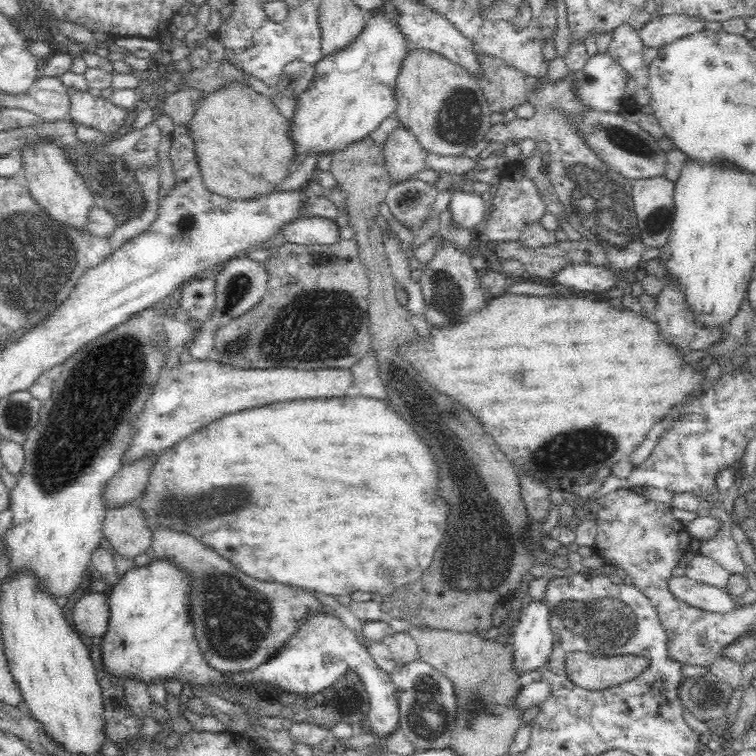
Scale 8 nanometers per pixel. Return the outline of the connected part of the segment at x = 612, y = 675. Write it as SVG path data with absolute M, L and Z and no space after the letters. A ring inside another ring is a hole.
M583 652L566 653L565 667L568 679L588 691L602 691L634 680L646 673L652 664L646 656L595 656Z

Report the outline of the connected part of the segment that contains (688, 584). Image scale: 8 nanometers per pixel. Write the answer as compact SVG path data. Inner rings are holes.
M686 576L672 577L668 582L668 589L676 600L705 612L726 614L740 605L726 590L696 582Z

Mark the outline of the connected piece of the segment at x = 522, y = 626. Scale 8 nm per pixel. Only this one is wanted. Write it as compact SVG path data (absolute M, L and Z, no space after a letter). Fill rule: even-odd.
M531 599L528 607L513 616L516 620L511 639L514 673L526 681L530 672L549 661L554 645L546 600L536 602Z

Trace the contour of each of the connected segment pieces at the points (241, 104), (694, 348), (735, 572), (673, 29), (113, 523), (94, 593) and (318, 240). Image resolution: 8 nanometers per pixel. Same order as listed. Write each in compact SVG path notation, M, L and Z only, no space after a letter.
M226 82L226 84L218 86L216 90L212 90L208 94L204 93L204 96L198 100L193 115L190 122L188 122L187 132L190 135L191 144L194 145L193 151L201 172L201 177L203 178L203 183L207 190L213 194L224 196L230 200L250 200L250 198L266 196L266 194L273 192L274 186L278 186L291 173L290 166L293 164L294 145L292 145L292 141L290 141L290 136L288 135L289 120L281 116L281 113L277 110L277 107L272 103L270 98L258 94L251 86L246 86L242 82Z
M665 276L665 280L666 285L662 288L662 292L660 292L657 298L655 313L651 316L651 319L655 321L655 325L658 327L662 341L676 352L682 353L700 352L700 350L706 350L706 348L719 341L723 337L722 332L715 328L698 327L688 307L684 304L685 300L683 300L677 284L669 276Z
M723 506L720 508L710 508L710 517L716 517L722 521L722 531L713 538L700 544L698 553L706 558L710 558L728 572L728 575L742 577L748 581L748 566L742 560L738 546L731 535L731 523L728 514Z
M684 15L658 16L638 33L646 48L660 51L660 48L672 44L674 40L678 40L682 36L700 32L704 23L706 22L703 20L696 20Z
M135 503L124 508L106 511L102 517L103 538L110 541L113 554L122 556L128 562L145 554L150 548L153 534L143 521L143 514Z
M101 588L87 589L72 608L72 624L84 636L102 636L108 628L110 609L108 598Z
M298 217L284 223L277 232L287 243L312 245L332 244L339 238L340 227L330 219Z

